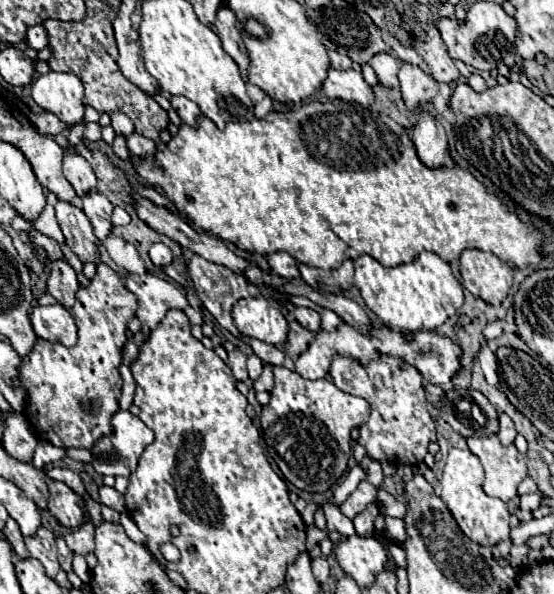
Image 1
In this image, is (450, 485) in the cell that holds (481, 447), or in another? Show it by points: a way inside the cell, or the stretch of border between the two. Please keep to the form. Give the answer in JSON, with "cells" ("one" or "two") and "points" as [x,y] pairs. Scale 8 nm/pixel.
{"cells":"two","points":[[464,445],[479,458],[483,465],[484,482],[482,487],[485,494],[500,498],[503,502],[509,503]]}

